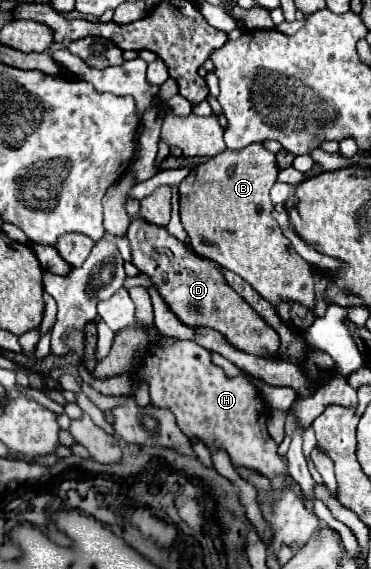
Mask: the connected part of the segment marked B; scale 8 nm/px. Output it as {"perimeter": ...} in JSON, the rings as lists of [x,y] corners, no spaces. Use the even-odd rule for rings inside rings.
{"perimeter":[[[262,143],[238,151],[226,149],[192,167],[190,175],[180,183],[180,221],[198,255],[240,275],[272,305],[294,301],[314,309],[312,267],[294,251],[272,217],[270,189],[276,175],[274,153],[266,151]]]}

